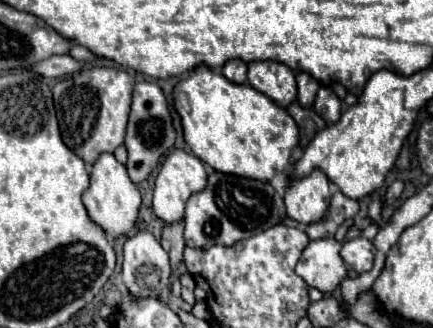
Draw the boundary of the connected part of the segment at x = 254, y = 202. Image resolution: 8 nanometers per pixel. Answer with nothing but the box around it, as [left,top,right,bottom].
[185,170,285,250]

